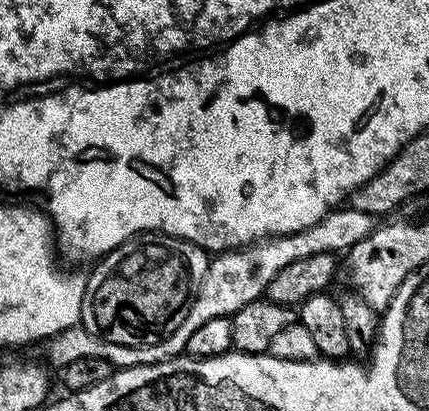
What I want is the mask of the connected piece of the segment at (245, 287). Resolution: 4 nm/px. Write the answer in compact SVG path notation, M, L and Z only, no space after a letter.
M351 205L341 206L328 212L322 221L289 235L273 235L261 239L258 243L250 243L246 247L238 247L235 251L222 251L213 254L208 260L206 277L202 277L202 285L190 305L190 313L182 320L182 325L174 329L162 341L154 345L114 345L94 333L90 333L83 325L66 329L62 333L47 340L47 362L53 368L63 369L70 361L79 361L82 357L102 357L102 361L110 361L114 369L121 367L137 367L138 365L158 365L162 361L181 358L186 352L186 341L206 321L227 319L242 305L250 305L250 301L261 298L267 292L270 281L274 281L278 269L286 269L294 261L302 261L302 257L310 257L314 253L346 253L358 241L366 241L370 233L378 226L377 216L362 213L362 209L354 209Z

